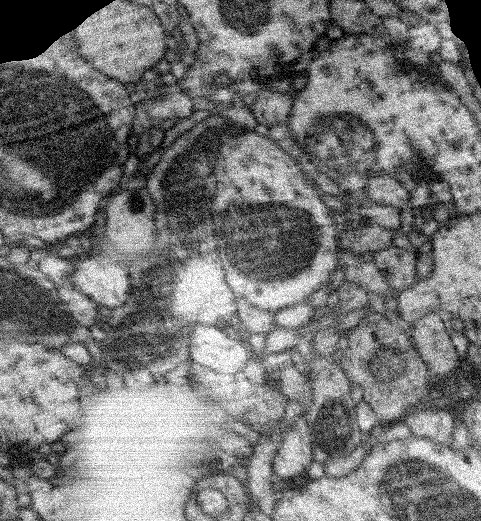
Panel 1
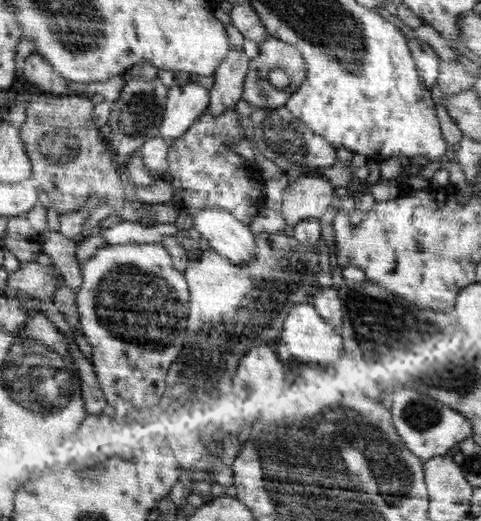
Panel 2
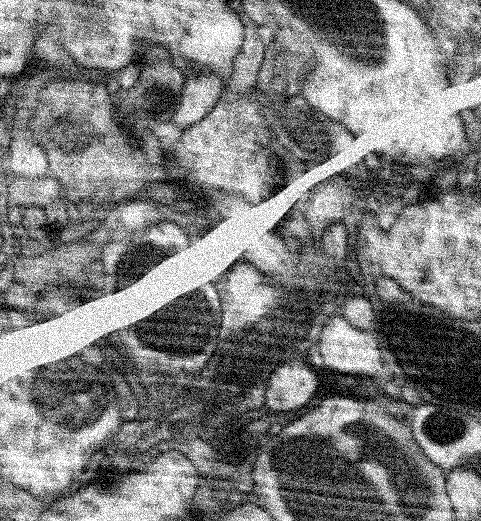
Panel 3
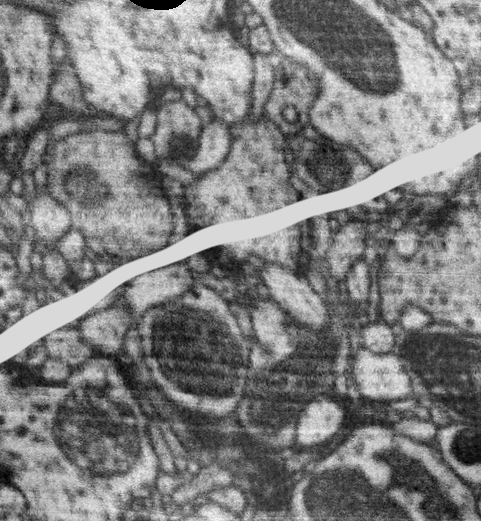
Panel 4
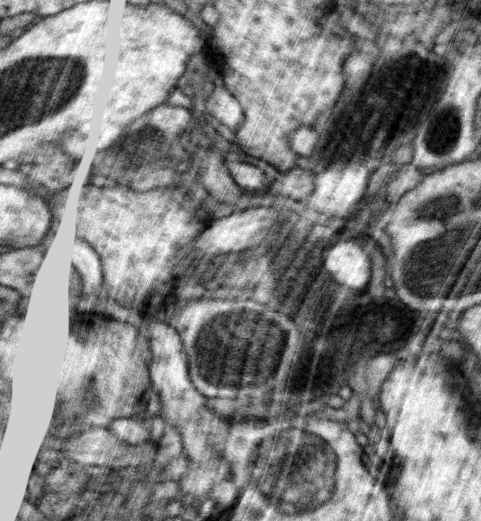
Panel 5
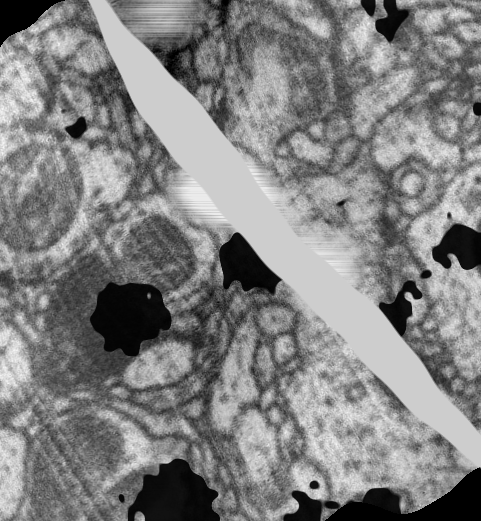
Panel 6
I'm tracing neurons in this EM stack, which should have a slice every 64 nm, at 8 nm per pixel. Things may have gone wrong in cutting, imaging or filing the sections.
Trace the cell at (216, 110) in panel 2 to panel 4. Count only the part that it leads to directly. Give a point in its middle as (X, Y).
(264, 81)

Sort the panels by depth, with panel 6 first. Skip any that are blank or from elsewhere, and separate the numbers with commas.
6, 5, 4, 3, 2, 1

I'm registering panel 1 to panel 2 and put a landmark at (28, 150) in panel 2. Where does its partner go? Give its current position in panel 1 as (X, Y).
(416, 348)

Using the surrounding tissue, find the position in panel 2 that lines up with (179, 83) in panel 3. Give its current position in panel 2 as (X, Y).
(164, 94)

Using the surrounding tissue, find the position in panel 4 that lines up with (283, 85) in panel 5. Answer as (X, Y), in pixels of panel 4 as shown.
(457, 282)

